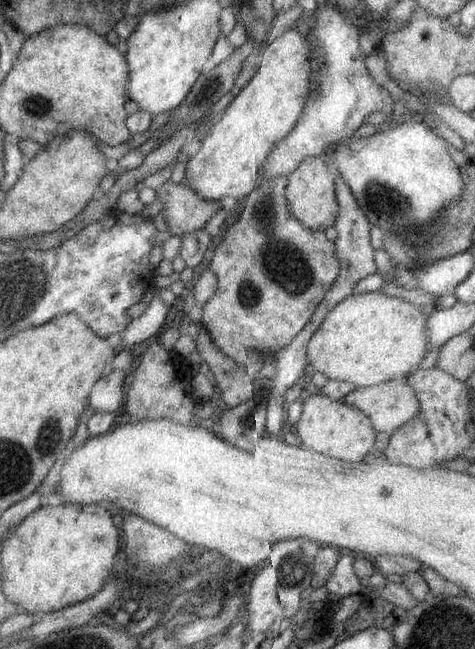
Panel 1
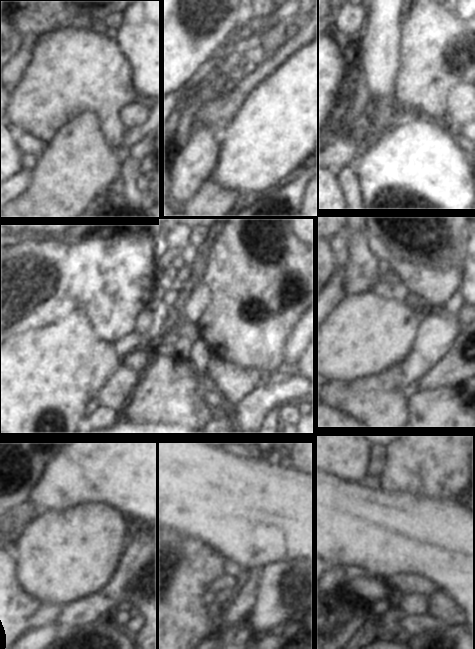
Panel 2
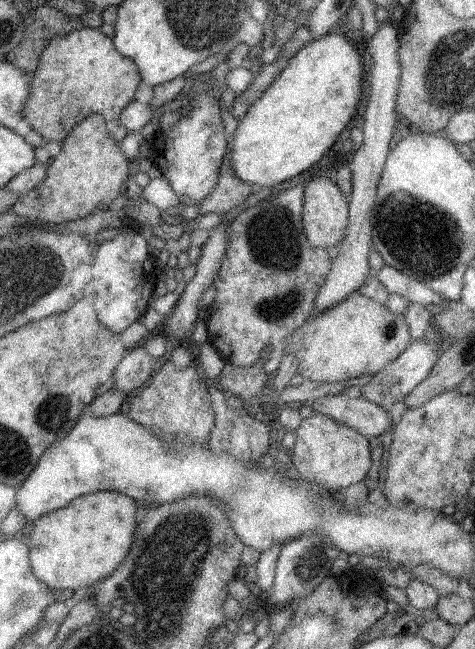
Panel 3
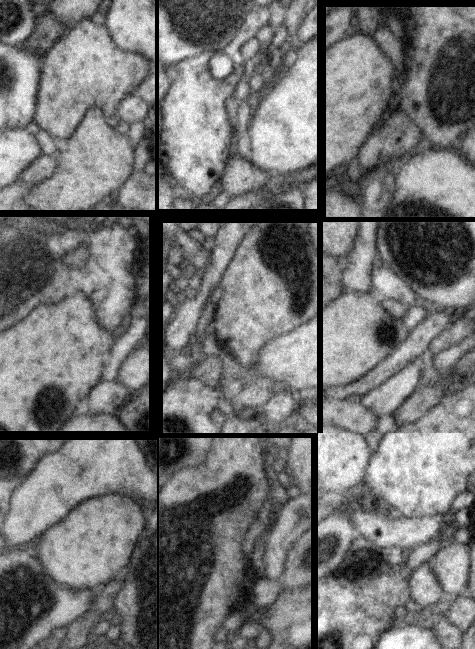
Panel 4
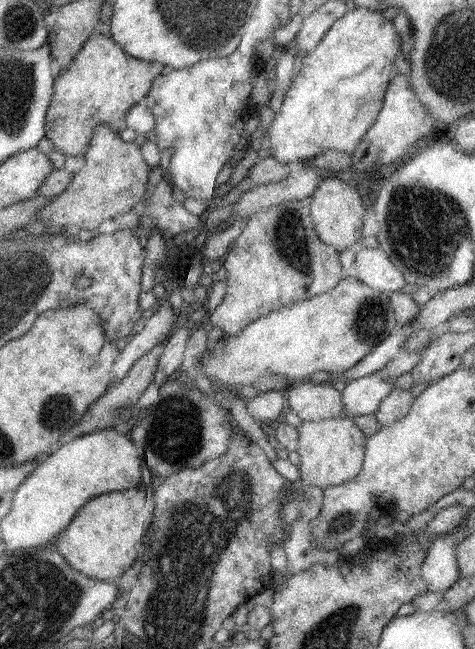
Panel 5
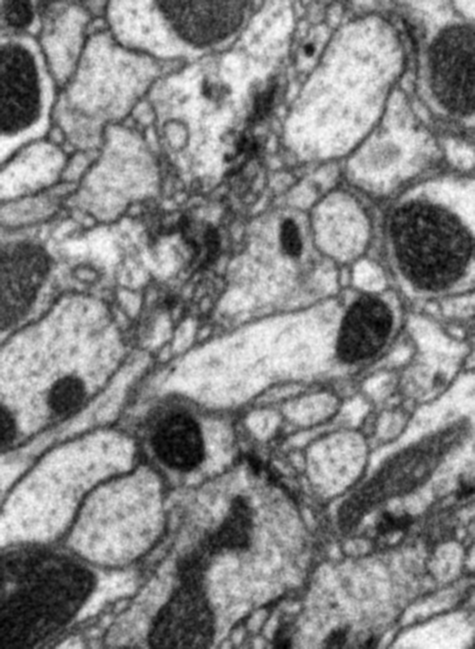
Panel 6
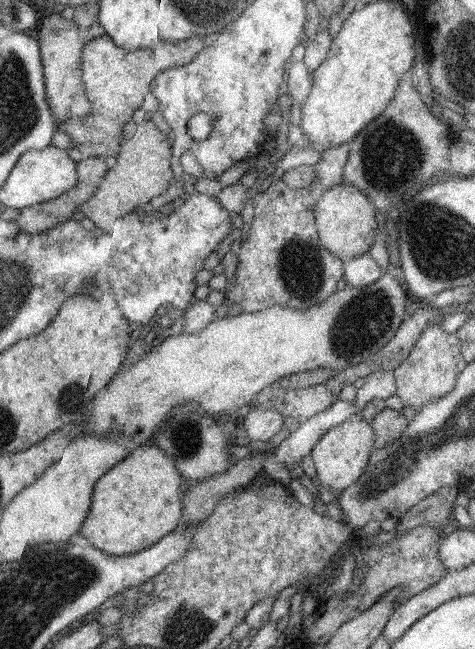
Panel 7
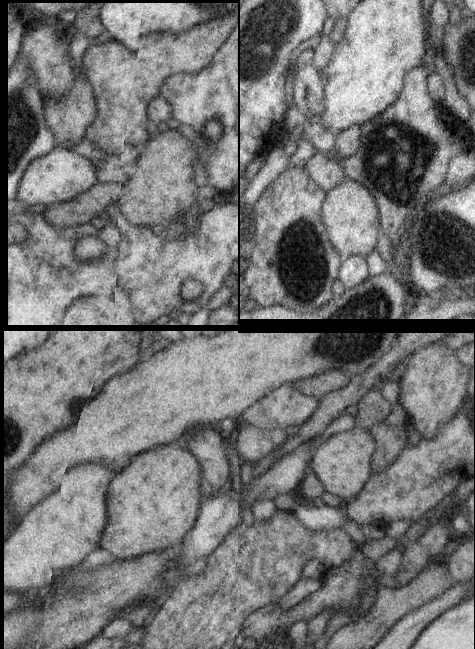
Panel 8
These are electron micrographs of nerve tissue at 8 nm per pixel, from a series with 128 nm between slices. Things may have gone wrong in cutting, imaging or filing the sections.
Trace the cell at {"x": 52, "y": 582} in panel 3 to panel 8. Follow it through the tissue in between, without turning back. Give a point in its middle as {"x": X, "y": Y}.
{"x": 155, "y": 501}

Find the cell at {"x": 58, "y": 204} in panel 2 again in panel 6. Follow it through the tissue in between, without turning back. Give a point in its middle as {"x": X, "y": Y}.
{"x": 127, "y": 172}

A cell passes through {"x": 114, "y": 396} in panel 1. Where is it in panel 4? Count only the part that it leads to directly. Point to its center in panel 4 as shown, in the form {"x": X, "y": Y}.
{"x": 141, "y": 367}

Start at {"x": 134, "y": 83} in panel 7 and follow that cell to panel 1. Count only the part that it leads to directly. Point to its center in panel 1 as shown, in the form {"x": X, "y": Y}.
{"x": 67, "y": 78}

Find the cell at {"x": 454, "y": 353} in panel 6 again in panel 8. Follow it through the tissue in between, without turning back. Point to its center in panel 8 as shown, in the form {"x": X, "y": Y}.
{"x": 435, "y": 383}

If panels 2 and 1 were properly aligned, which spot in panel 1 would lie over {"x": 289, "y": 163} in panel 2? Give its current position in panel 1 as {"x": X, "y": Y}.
{"x": 282, "y": 148}

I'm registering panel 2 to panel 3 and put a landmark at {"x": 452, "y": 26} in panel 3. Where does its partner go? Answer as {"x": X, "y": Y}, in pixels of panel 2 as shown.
{"x": 454, "y": 18}

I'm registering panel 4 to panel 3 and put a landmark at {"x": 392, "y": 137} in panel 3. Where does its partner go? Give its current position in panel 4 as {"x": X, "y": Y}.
{"x": 401, "y": 144}

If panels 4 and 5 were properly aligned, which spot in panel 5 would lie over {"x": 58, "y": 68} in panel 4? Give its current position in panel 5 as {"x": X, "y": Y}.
{"x": 64, "y": 82}

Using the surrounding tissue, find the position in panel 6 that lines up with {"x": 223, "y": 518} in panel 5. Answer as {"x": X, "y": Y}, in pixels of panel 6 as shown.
{"x": 225, "y": 526}

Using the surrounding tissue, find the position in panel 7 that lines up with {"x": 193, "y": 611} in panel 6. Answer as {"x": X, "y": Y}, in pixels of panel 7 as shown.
{"x": 195, "y": 603}

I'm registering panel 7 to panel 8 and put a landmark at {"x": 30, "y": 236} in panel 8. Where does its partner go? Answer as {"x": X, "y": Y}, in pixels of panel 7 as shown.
{"x": 26, "y": 238}

